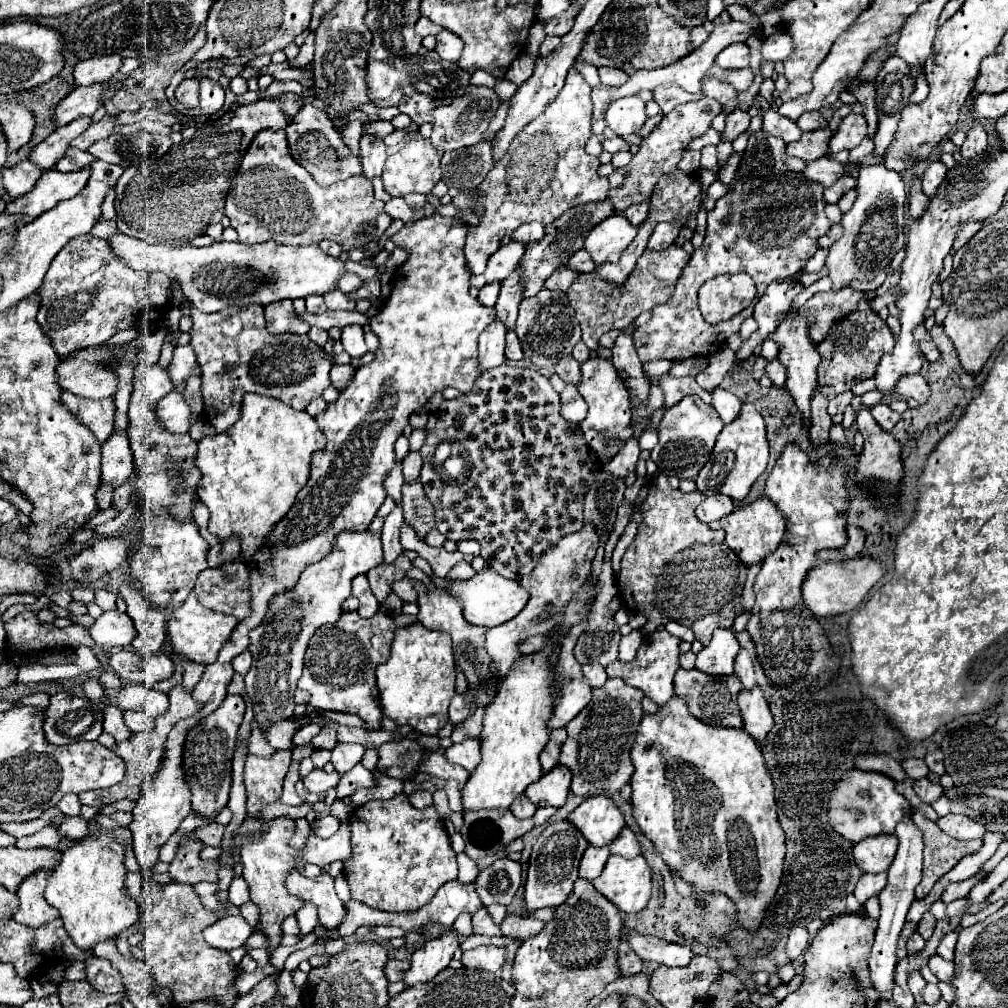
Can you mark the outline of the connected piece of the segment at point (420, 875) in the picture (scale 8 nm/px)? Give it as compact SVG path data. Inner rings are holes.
M408 796L370 800L350 816L352 858L344 862L344 876L352 884L352 898L376 910L412 912L432 900L436 890L456 880L456 852L434 806L416 810Z

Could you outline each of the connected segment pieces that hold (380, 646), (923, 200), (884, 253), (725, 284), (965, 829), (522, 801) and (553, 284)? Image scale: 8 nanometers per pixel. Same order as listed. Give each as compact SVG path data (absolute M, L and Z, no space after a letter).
M378 610L370 620L362 620L358 612L342 612L340 620L334 626L322 626L308 642L304 674L298 680L298 688L310 692L312 708L336 710L356 714L366 722L366 730L382 728L382 710L376 702L376 666L390 658L390 644L394 638L392 618Z
M914 180L912 188L910 188L910 200L908 200L908 202L910 202L908 212L910 212L912 218L920 218L920 216L928 210L930 200L928 200L928 196L920 190L920 180Z
M884 164L860 166L856 192L858 196L854 206L842 216L844 234L830 246L830 254L826 258L826 266L830 270L828 276L834 282L834 290L840 290L852 280L872 280L876 276L876 268L886 268L906 242L904 204L908 192L900 174L888 170Z
M726 274L708 280L698 292L702 316L718 324L730 320L756 298L756 286L748 274Z
M948 814L944 818L938 818L938 826L942 832L956 840L974 840L974 838L984 838L986 830L978 822L972 822L970 818L962 814Z
M518 794L516 796L516 802L512 802L510 806L510 812L516 816L516 818L532 818L536 814L536 806L524 796L524 794Z
M558 268L558 270L554 270L554 272L546 278L544 288L566 292L576 278L578 278L578 272L572 272L572 270L568 270L568 268Z

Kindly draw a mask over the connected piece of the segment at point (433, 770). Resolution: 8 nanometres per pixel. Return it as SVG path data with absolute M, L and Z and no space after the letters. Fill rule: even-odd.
M430 752L428 758L420 764L420 770L422 772L428 772L436 778L444 778L444 780L456 780L460 784L460 788L468 782L470 778L470 772L456 766L456 764L450 764L442 752Z

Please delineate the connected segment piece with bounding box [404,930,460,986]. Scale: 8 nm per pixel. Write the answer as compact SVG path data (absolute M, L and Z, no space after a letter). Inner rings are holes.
M454 930L444 932L436 940L426 940L424 946L412 954L412 968L408 970L404 982L410 986L418 982L430 982L438 972L448 968L458 946L460 936Z

